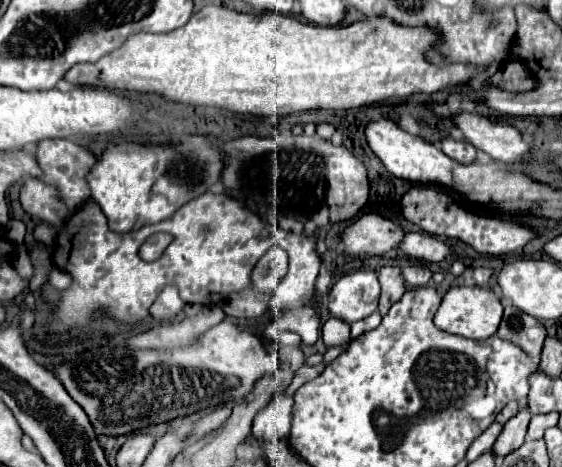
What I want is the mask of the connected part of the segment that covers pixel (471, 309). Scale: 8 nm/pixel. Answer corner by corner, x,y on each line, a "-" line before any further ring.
456,286
456,288
450,288
442,298
442,304
434,316
434,324
438,328
444,328
444,332
450,332
450,334
458,334
472,340
486,340
492,334
496,334
503,312
503,305
492,290
486,290
480,286

